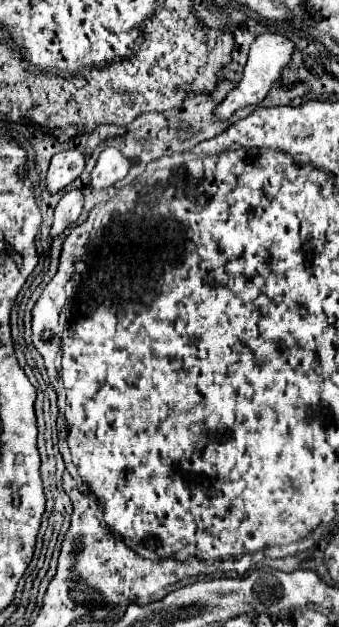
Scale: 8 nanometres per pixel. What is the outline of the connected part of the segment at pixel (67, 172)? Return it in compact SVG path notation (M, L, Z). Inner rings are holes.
M67 149L53 155L49 171L47 171L47 187L51 193L67 187L75 181L85 169L85 155L79 149Z

